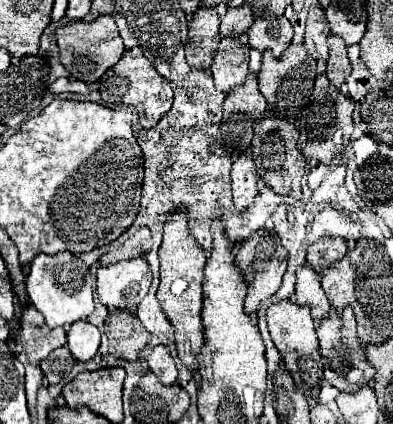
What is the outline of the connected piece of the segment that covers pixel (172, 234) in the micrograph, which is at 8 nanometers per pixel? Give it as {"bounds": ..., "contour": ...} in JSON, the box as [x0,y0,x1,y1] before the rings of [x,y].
{"bounds":[157,206,205,370],"contour":[[[181,206],[167,216],[163,242],[159,248],[161,260],[161,284],[157,290],[157,300],[175,326],[175,346],[179,350],[181,362],[189,370],[197,370],[197,350],[203,346],[203,324],[201,324],[201,284],[203,284],[203,266],[205,252],[199,248],[187,226],[187,210]]]}

